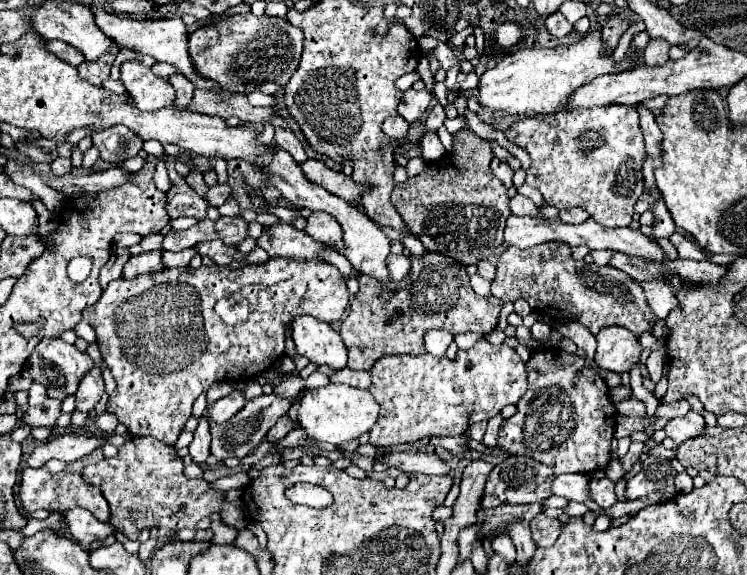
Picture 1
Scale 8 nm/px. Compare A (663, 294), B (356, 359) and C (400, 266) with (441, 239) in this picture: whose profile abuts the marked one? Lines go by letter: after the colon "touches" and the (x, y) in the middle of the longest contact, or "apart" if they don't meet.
A: apart
B: touches (447, 256)
C: apart

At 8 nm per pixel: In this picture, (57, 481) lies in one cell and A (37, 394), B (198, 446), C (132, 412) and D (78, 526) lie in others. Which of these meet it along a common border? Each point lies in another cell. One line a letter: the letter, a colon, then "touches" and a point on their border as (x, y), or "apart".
A: apart
B: apart
C: apart
D: touches (89, 512)

